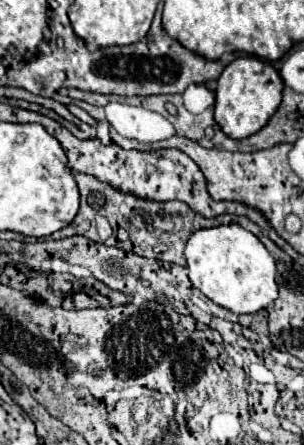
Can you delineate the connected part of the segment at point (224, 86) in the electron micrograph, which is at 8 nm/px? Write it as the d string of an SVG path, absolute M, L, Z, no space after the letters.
M241 56L233 60L223 74L217 80L217 90L215 90L215 120L221 126L221 130L237 140L249 138L269 118L273 116L273 110L281 104L281 94L283 94L285 84L281 82L279 70L273 68L273 64L259 60L255 56Z

